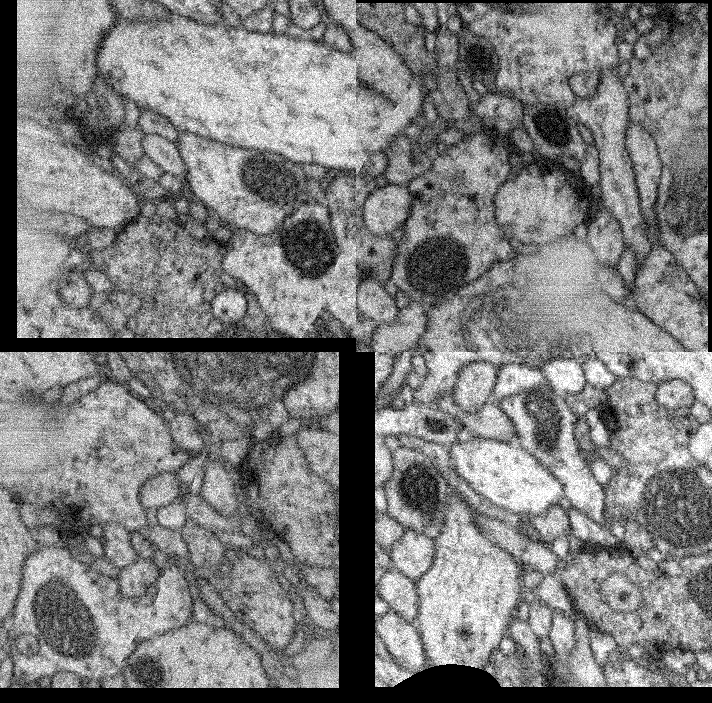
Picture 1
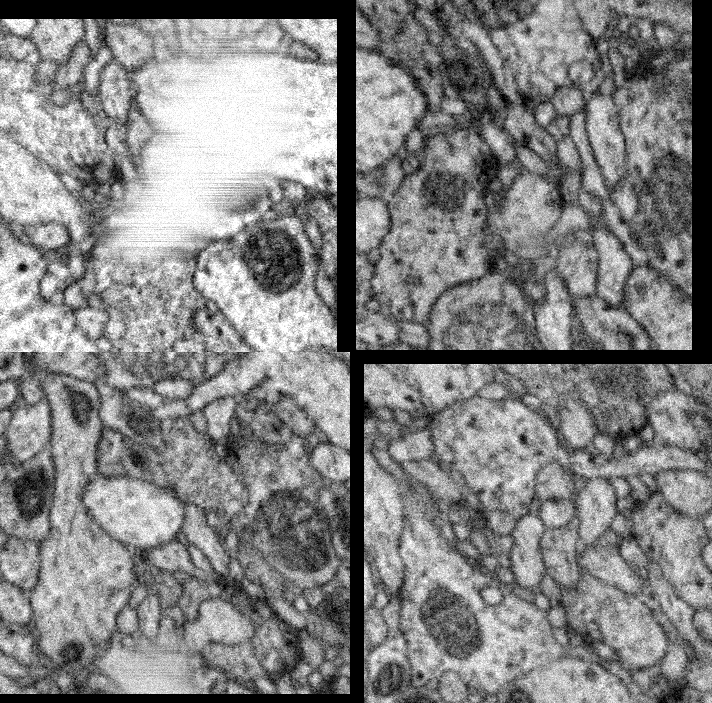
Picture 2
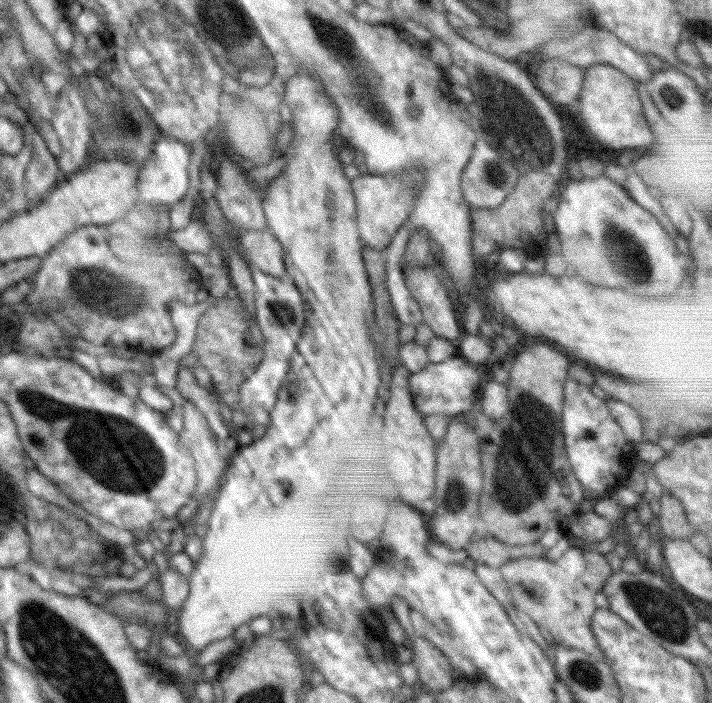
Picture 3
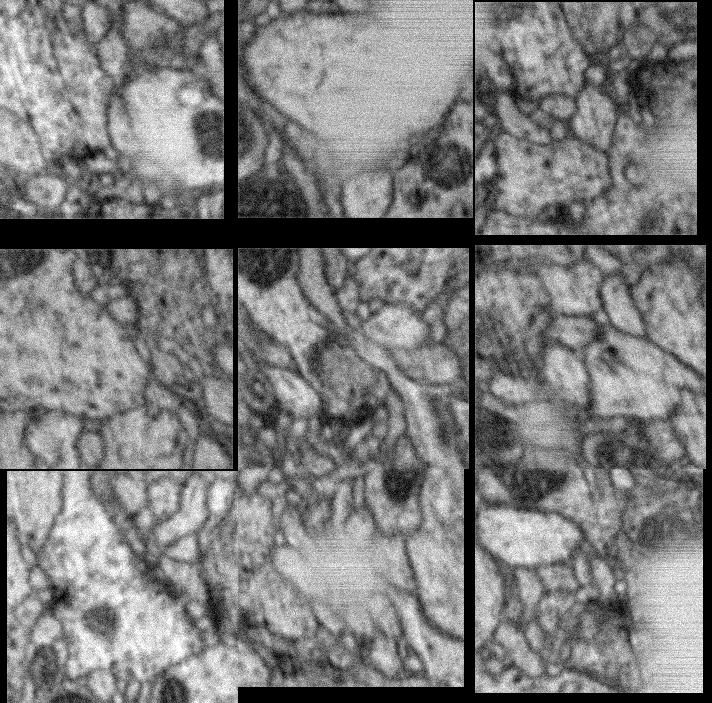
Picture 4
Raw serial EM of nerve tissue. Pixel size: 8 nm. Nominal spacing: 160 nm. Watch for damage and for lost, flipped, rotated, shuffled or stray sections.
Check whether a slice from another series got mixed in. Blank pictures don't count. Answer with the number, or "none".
3

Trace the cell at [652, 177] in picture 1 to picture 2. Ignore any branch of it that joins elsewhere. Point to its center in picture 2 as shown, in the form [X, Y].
[607, 137]

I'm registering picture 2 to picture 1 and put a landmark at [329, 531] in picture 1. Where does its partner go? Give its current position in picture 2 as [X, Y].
[701, 577]

